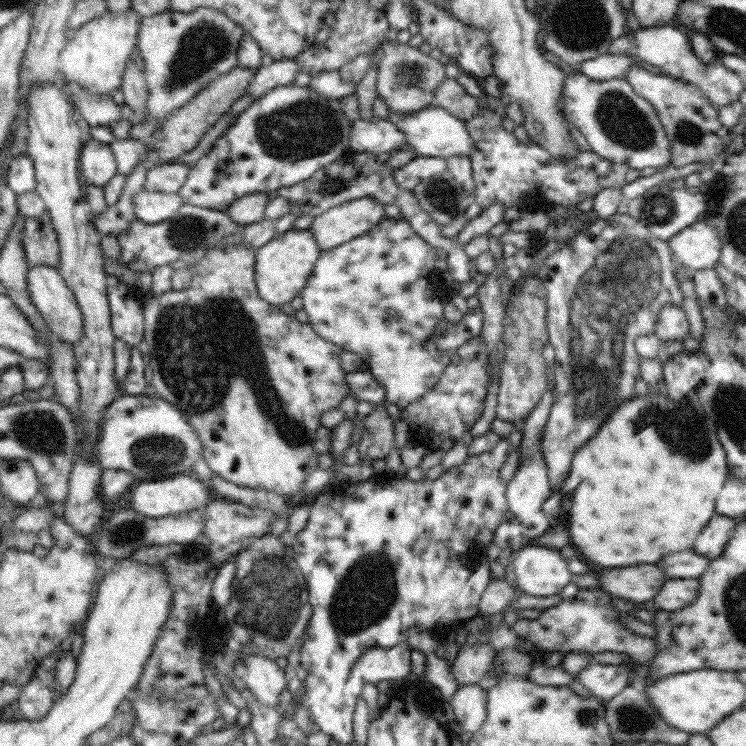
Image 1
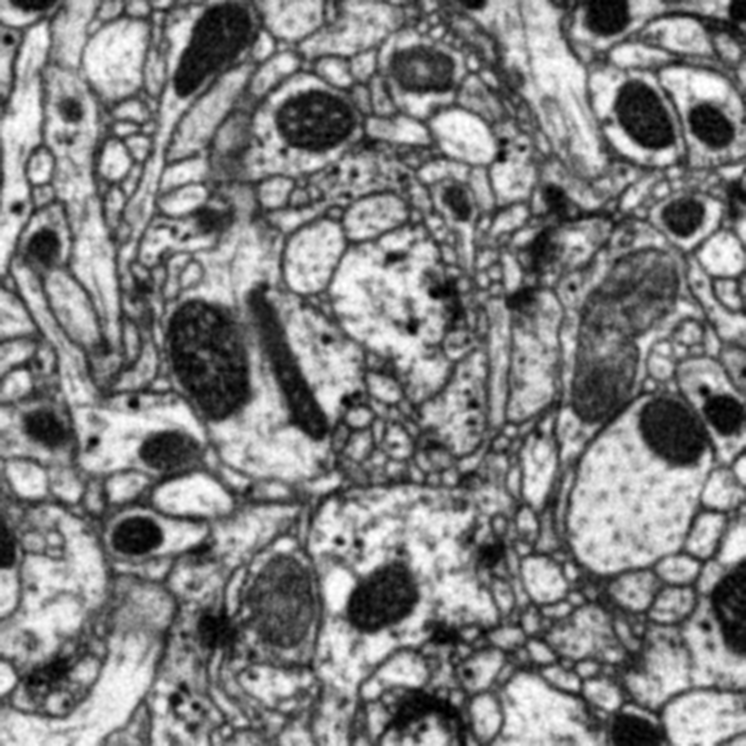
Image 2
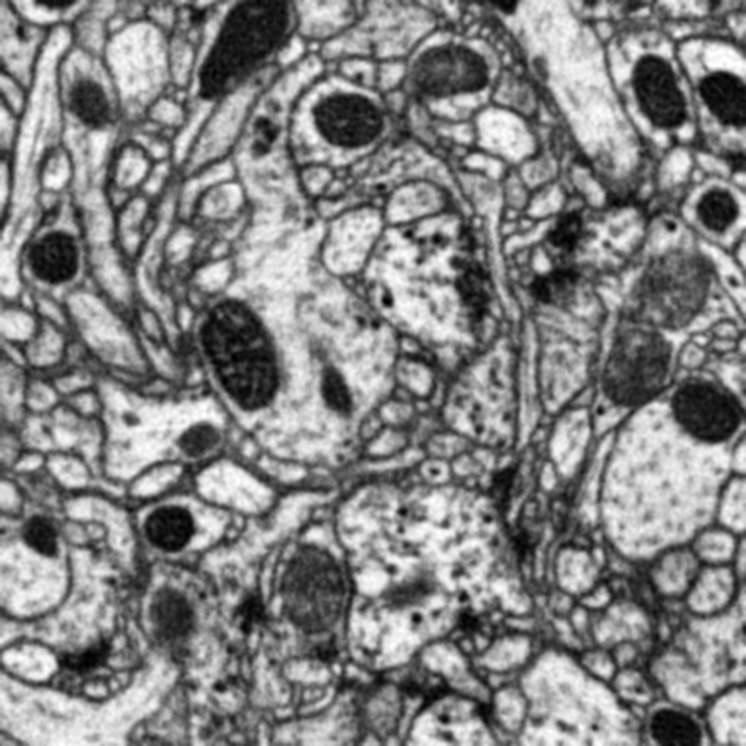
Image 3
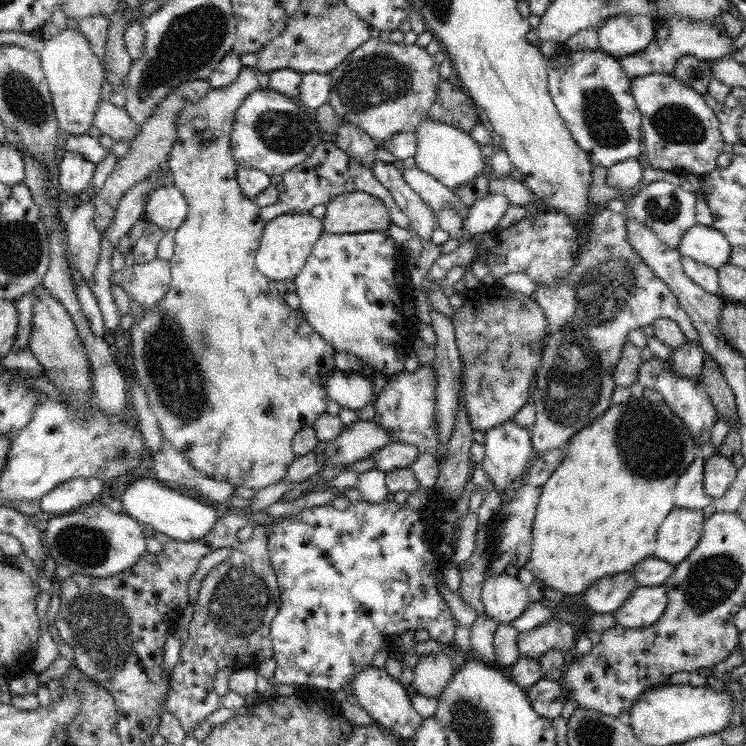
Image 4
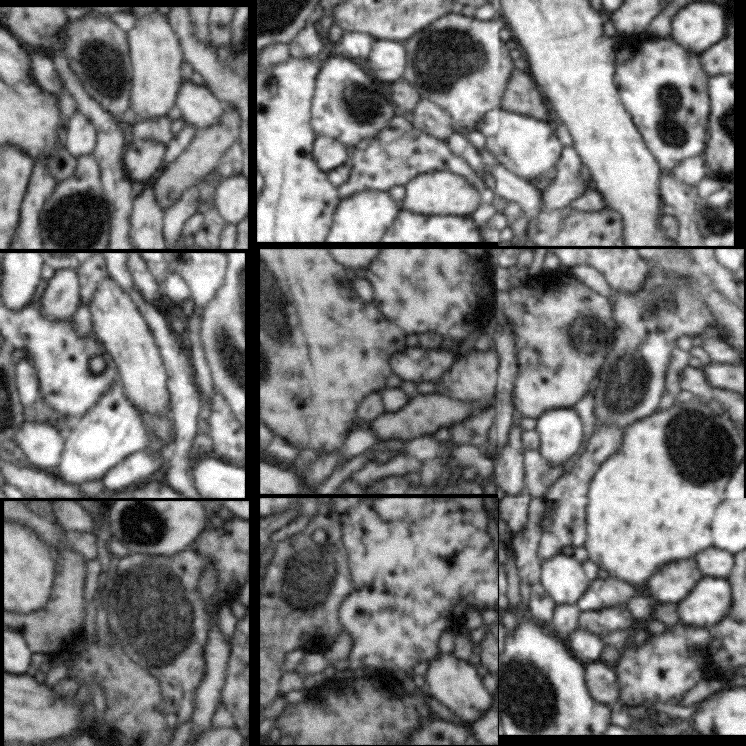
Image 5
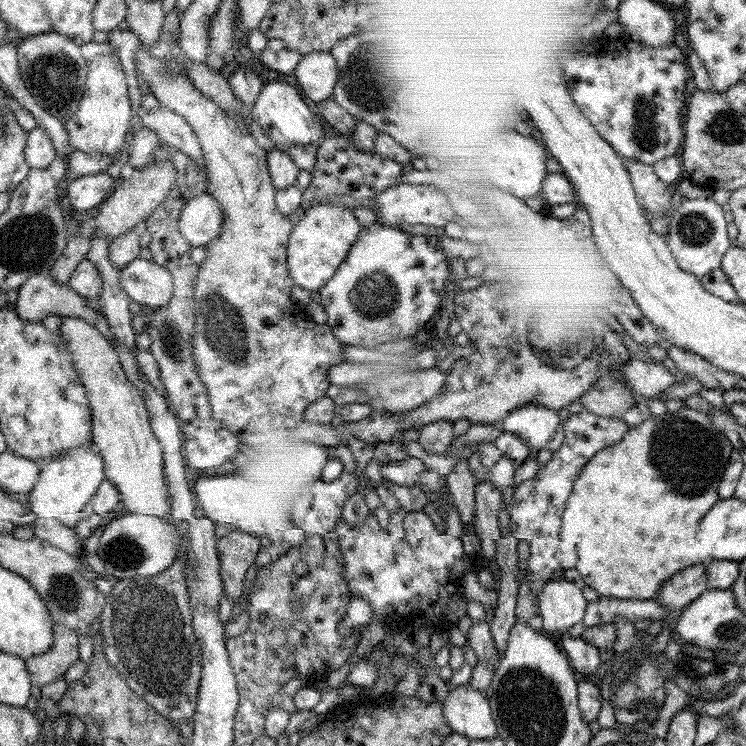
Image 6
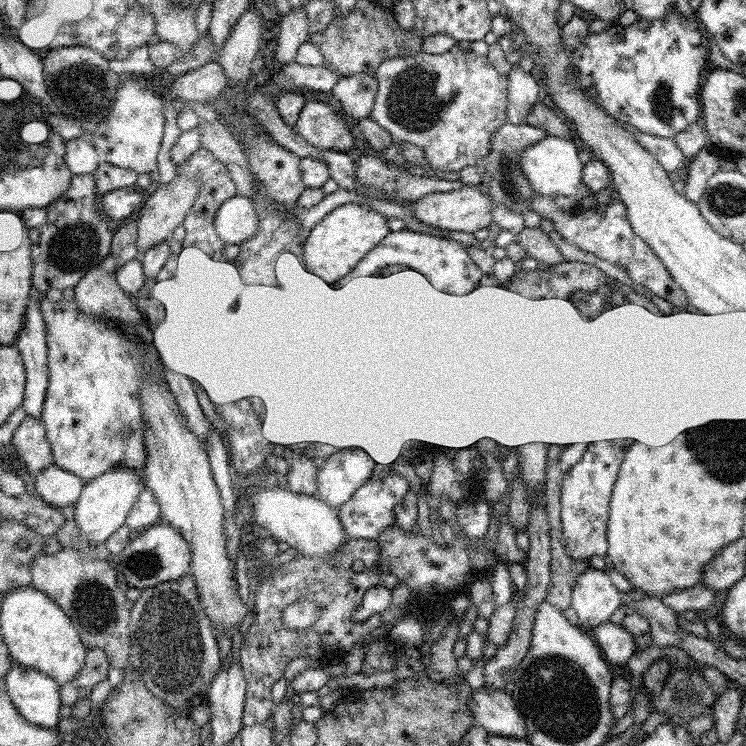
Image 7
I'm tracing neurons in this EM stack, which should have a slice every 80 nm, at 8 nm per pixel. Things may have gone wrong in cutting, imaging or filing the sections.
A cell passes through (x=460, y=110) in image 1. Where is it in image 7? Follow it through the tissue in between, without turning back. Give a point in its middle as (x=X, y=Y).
(x=540, y=117)

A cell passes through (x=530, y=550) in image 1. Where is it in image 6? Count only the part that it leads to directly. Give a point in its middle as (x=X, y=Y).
(x=561, y=605)

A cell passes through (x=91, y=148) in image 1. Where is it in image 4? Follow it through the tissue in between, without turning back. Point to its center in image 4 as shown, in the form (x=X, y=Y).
(x=77, y=171)

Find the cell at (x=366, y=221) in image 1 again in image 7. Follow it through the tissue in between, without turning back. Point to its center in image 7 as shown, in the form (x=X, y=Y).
(x=466, y=210)

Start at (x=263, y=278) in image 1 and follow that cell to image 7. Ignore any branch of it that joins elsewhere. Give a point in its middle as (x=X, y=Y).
(x=336, y=245)

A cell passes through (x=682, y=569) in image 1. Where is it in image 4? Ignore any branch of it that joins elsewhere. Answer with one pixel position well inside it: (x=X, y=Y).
(x=653, y=572)

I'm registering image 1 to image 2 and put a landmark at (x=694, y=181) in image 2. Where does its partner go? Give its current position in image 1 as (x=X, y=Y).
(x=673, y=179)

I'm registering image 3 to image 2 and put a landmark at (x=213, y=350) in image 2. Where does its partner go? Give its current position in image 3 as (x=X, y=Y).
(x=247, y=340)

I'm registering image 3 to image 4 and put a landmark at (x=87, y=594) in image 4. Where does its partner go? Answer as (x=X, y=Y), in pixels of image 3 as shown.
(x=163, y=583)

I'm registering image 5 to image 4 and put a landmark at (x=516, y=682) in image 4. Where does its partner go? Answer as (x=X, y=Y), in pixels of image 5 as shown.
(x=574, y=661)

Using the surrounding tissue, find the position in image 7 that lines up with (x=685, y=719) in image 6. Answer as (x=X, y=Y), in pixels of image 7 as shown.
(x=731, y=708)

